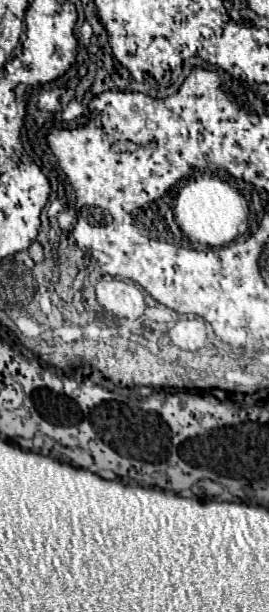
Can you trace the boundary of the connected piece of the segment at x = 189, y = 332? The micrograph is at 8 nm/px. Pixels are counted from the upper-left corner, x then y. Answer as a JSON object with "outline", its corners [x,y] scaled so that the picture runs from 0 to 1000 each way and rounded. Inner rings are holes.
{"outline":[[[677,518],[639,538],[632,538],[632,554],[647,564],[699,570],[699,574],[736,574],[743,567],[766,564],[766,528],[743,518]]]}

